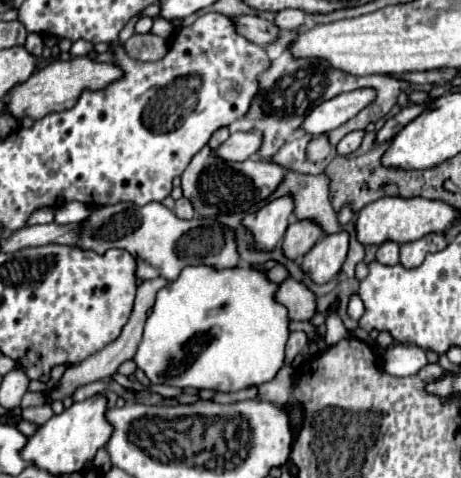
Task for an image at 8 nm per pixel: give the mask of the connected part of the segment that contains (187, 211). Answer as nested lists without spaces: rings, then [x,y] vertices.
[[[181,197],[181,199],[177,201],[175,215],[177,215],[177,217],[181,217],[181,219],[193,219],[193,217],[195,217],[195,213],[193,213],[193,205],[189,203],[189,199]]]

